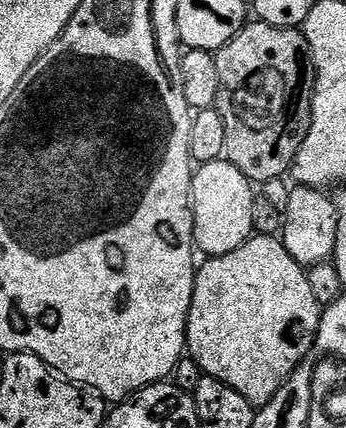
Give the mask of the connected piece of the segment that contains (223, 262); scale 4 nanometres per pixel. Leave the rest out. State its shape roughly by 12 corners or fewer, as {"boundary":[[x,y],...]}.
{"boundary":[[277,236],[200,263],[202,375],[266,406],[322,307]]}

